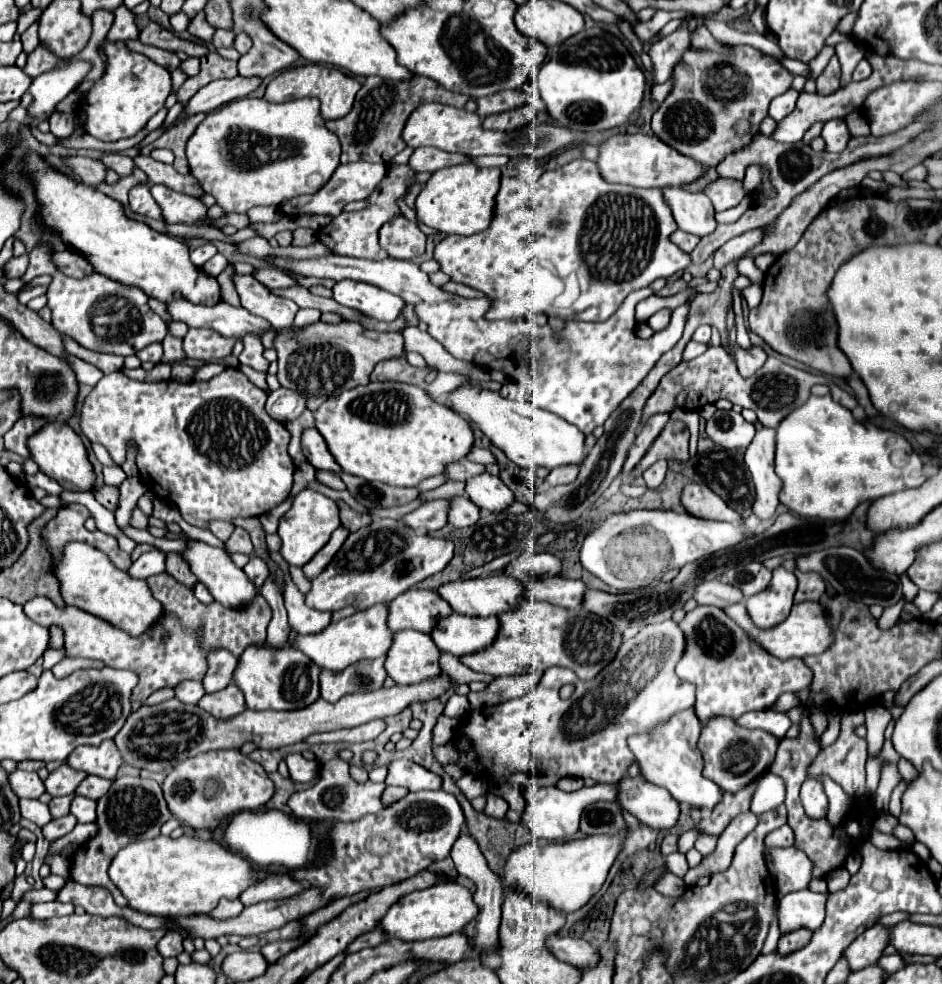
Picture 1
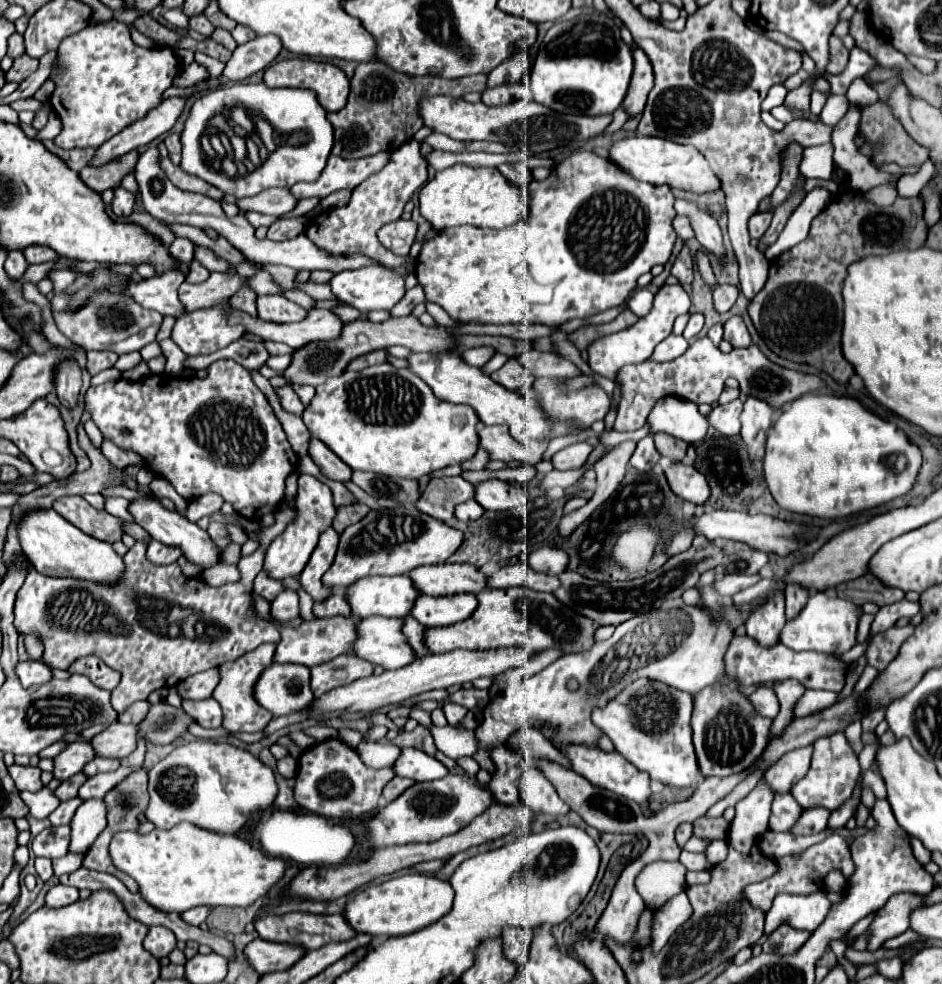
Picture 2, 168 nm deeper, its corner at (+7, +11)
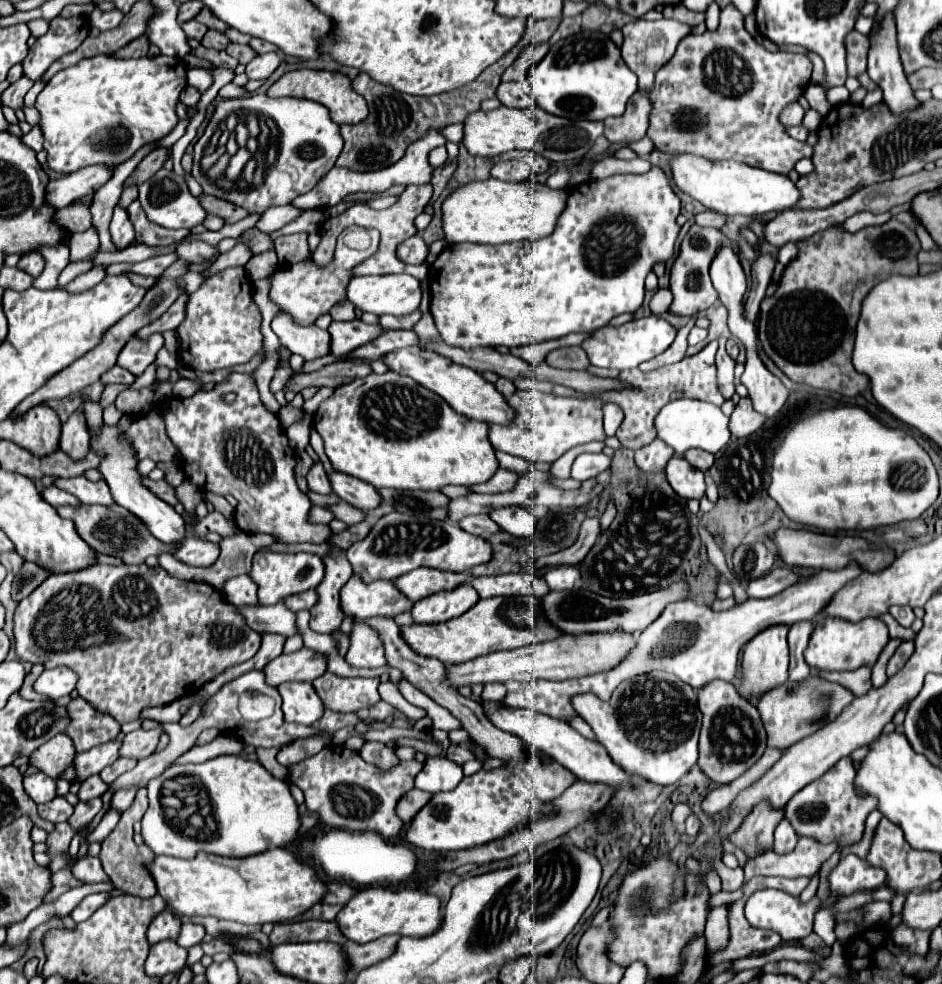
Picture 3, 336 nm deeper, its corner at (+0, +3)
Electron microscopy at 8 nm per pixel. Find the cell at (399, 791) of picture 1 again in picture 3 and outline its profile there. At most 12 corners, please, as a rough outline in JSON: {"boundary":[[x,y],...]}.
{"boundary":[[412,788],[396,804],[402,822],[414,814],[432,798],[432,794]]}

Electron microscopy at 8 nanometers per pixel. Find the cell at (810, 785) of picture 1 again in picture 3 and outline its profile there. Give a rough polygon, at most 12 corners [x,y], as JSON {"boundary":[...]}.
{"boundary":[[852,758],[804,786],[786,818],[798,836],[860,842],[876,798]]}

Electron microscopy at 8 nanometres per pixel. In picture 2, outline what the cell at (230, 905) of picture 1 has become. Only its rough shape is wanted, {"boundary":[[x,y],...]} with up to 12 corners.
{"boundary":[[193,908],[183,912],[183,918],[191,926],[205,922],[211,908]]}

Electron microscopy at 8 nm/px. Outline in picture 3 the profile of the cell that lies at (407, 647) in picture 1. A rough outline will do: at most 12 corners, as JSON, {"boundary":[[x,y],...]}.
{"boundary":[[354,624],[348,664],[382,668],[384,644],[368,624]]}

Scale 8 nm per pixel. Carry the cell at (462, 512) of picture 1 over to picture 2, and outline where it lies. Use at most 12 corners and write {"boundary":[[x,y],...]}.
{"boundary":[[467,500],[455,508],[455,518],[461,522],[477,520],[483,508],[475,500]]}

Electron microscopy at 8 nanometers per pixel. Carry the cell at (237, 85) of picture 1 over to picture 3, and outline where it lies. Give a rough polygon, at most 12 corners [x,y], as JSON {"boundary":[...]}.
{"boundary":[[80,168],[52,180],[46,200],[64,208],[90,196],[112,178],[114,170]]}

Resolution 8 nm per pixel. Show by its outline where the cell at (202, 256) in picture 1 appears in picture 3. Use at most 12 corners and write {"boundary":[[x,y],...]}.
{"boundary":[[176,254],[154,256],[138,264],[110,264],[106,274],[138,272],[160,278],[178,260]]}

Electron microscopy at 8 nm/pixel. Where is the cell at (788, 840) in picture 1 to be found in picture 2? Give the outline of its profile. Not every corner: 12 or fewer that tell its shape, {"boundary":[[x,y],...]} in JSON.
{"boundary":[[825,828],[819,834],[795,838],[787,832],[767,830],[759,848],[769,858],[797,854],[831,834],[845,840],[857,830]]}

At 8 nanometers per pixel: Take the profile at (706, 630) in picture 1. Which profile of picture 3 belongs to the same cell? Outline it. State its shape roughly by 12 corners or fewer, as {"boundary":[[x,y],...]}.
{"boundary":[[870,668],[844,672],[814,670],[822,680],[862,696],[872,688]]}

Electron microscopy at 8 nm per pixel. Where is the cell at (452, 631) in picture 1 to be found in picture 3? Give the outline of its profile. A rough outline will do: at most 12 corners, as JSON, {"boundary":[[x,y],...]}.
{"boundary":[[470,584],[416,602],[416,624],[442,624],[478,600]]}

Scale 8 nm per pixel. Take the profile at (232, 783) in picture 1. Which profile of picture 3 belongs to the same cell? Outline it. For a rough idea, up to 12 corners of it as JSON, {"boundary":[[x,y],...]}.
{"boundary":[[216,756],[148,782],[154,854],[242,858],[300,828],[288,784]]}

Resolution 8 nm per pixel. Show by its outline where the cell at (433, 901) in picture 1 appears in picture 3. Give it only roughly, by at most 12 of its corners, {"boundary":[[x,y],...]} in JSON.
{"boundary":[[362,888],[338,912],[356,944],[430,936],[440,898],[414,888]]}

